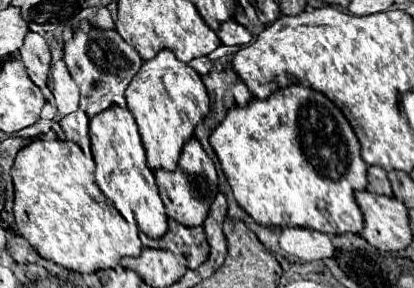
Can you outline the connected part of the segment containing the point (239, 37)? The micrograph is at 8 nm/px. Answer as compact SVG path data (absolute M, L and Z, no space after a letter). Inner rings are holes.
M225 21L219 31L217 31L217 37L221 39L223 45L247 45L251 41L251 33L239 25L237 21Z

